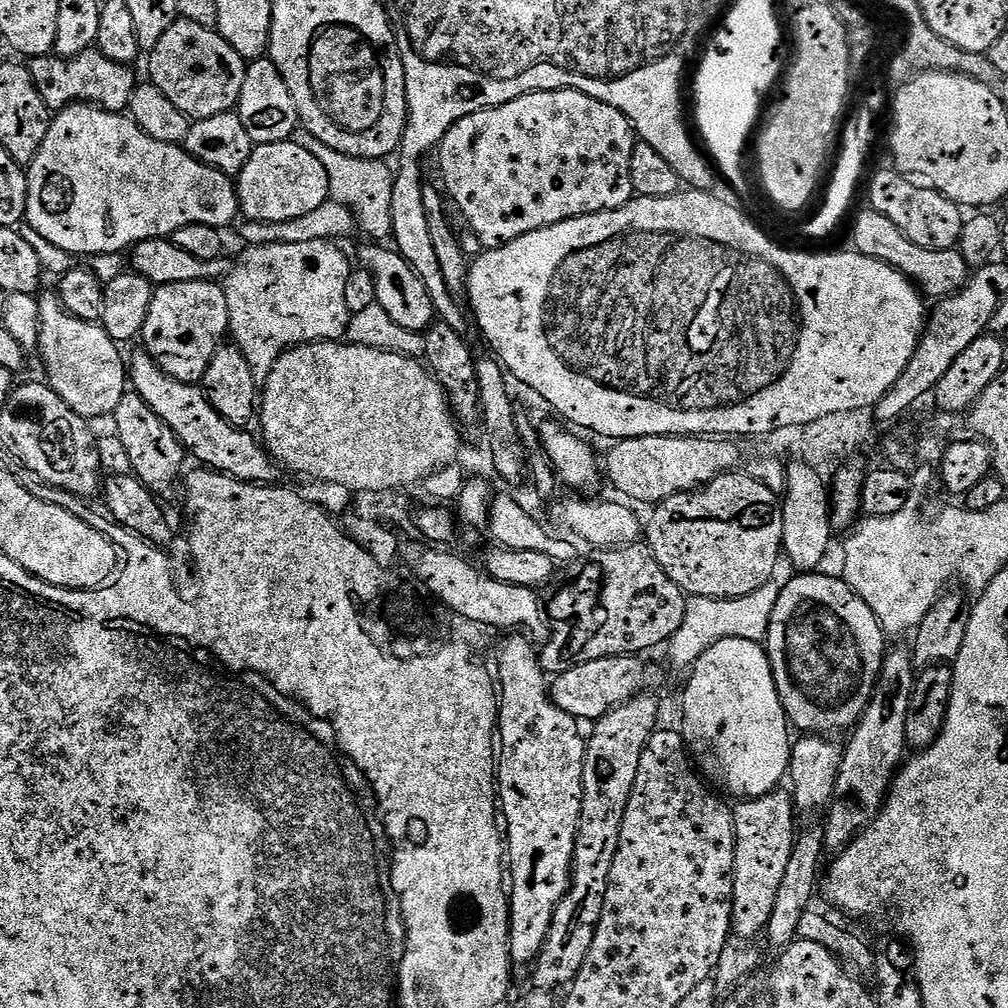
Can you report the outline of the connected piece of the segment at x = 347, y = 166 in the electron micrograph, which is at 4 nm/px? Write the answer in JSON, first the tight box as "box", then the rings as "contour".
{"box":[291,127,395,239],"contour":[[[297,127],[291,140],[302,149],[309,150],[314,158],[326,169],[329,197],[344,206],[349,207],[357,219],[357,223],[371,239],[387,239],[392,233],[391,199],[393,197],[393,182],[395,173],[388,168],[384,160],[360,159],[341,151],[330,149],[324,142],[310,134],[304,127]]]}

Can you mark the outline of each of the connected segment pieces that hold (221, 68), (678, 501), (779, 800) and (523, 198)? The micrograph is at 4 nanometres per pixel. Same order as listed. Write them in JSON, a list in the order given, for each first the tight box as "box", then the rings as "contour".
[{"box":[148,18,246,121],"contour":[[[178,18],[170,30],[158,38],[158,46],[150,49],[149,56],[152,56],[148,60],[151,83],[156,84],[158,90],[162,90],[162,94],[166,94],[166,98],[170,98],[170,102],[174,102],[174,106],[178,106],[178,110],[182,110],[193,121],[233,111],[239,105],[246,61],[220,37],[219,31],[198,26],[198,22]]]},{"box":[646,470,782,598],"contour":[[[733,470],[724,473],[723,476],[714,478],[709,484],[702,488],[697,488],[695,492],[680,492],[677,496],[671,496],[668,500],[662,501],[661,504],[655,505],[652,521],[646,524],[646,543],[651,548],[654,558],[666,570],[666,574],[678,585],[688,596],[709,596],[710,598],[734,598],[735,596],[745,596],[758,586],[769,583],[776,572],[776,563],[782,560],[782,500],[776,496],[769,488],[762,486],[760,480],[755,480],[750,474],[744,476],[740,470]]]},{"box":[731,790,798,942],"contour":[[[775,790],[762,797],[745,799],[735,805],[732,824],[736,828],[736,868],[732,871],[731,935],[748,942],[767,929],[778,886],[786,874],[792,847],[796,844],[798,813],[792,803],[791,791]]]},{"box":[438,88,638,248],"contour":[[[560,88],[557,92],[527,92],[524,96],[514,98],[497,108],[483,108],[480,112],[462,118],[447,132],[438,145],[440,152],[440,176],[444,179],[443,191],[460,207],[462,215],[468,219],[474,235],[480,239],[480,248],[501,248],[514,238],[522,238],[522,234],[530,234],[539,228],[554,226],[558,222],[566,222],[570,218],[589,216],[595,212],[613,212],[616,208],[633,199],[634,191],[630,178],[631,152],[634,150],[638,137],[632,123],[617,108],[606,102],[598,102],[572,88]]]}]

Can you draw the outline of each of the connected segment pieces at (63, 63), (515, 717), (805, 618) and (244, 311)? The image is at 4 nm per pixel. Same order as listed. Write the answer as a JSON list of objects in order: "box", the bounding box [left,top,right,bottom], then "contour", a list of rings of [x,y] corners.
[{"box":[27,50,138,113],"contour":[[[89,50],[77,56],[31,57],[27,65],[42,101],[51,110],[68,107],[69,104],[94,104],[106,112],[123,113],[134,94],[138,77],[127,64],[119,64],[97,50]]]},{"box":[496,634,586,965],"contour":[[[523,634],[505,636],[508,637],[500,644],[496,664],[500,667],[498,684],[502,689],[498,700],[498,804],[506,825],[506,864],[510,869],[508,951],[517,965],[531,965],[550,934],[554,910],[558,910],[572,882],[572,855],[584,793],[586,740],[580,737],[578,721],[553,702],[550,680],[540,665],[537,649],[532,649],[533,641]]]},{"box":[766,571,886,734],"contour":[[[819,571],[793,575],[793,580],[781,587],[778,606],[770,618],[766,641],[769,664],[774,682],[785,708],[789,725],[801,728],[804,734],[836,734],[855,728],[860,715],[872,701],[880,671],[884,665],[886,633],[874,610],[858,598],[858,594],[839,575],[820,576]]]},{"box":[222,240,354,381],"contour":[[[331,240],[248,246],[243,249],[245,252],[241,254],[240,261],[231,265],[222,281],[226,294],[228,330],[257,381],[266,380],[279,356],[288,348],[345,339],[350,319],[346,306],[346,282],[352,277],[354,265],[339,246],[339,243]]]}]

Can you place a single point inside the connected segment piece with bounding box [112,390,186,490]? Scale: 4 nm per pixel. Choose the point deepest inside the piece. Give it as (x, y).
(156, 456)

